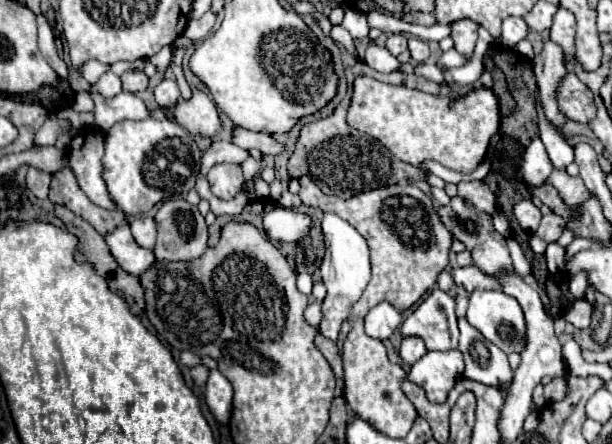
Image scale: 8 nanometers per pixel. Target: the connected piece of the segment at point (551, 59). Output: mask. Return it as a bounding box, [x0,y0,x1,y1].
[533,40,567,132]

